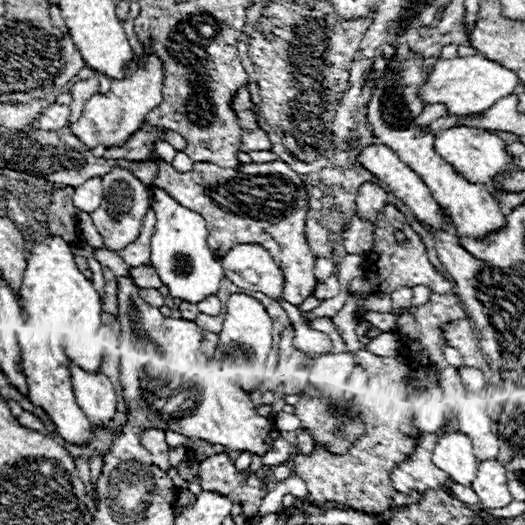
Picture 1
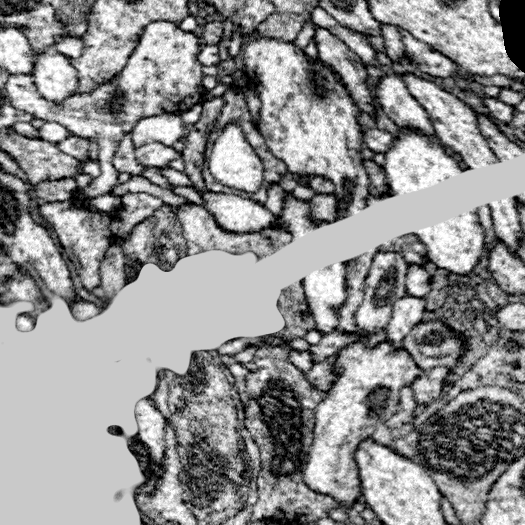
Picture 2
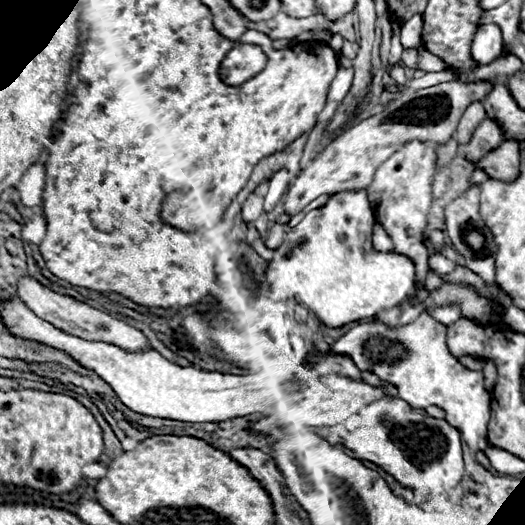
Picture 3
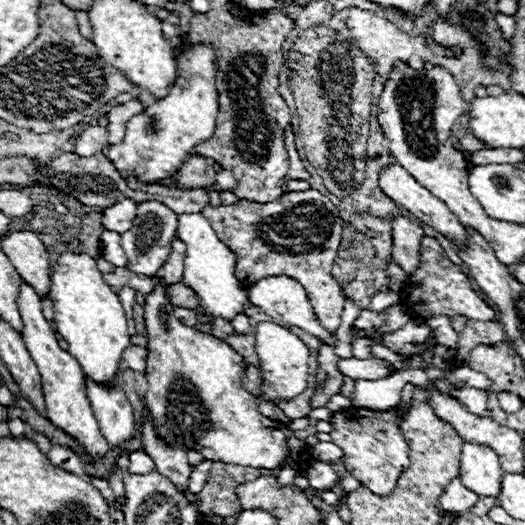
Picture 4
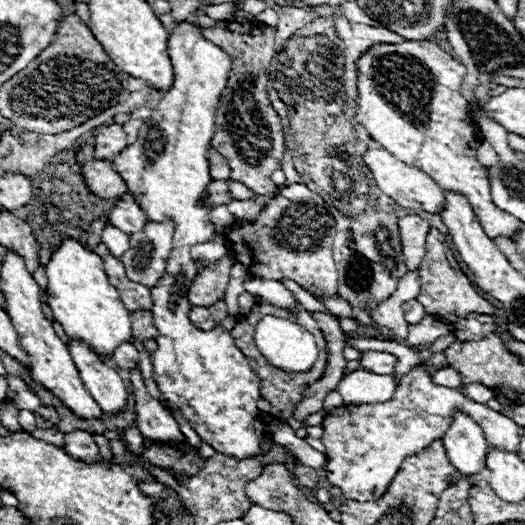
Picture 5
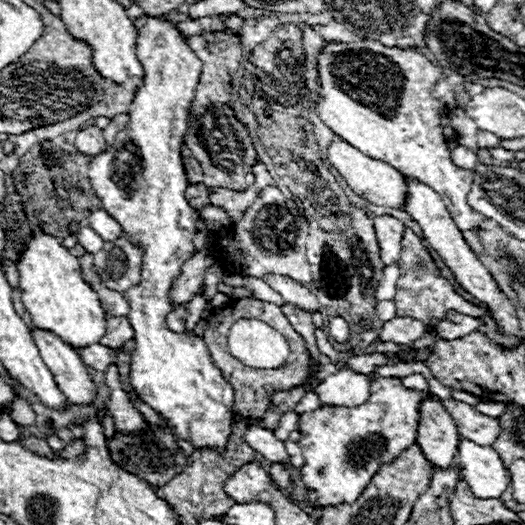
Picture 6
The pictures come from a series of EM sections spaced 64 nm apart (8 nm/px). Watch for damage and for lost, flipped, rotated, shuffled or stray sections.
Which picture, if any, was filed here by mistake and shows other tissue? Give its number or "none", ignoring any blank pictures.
3

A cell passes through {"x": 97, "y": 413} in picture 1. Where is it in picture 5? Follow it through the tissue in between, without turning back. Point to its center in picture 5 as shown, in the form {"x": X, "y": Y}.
{"x": 105, "y": 384}

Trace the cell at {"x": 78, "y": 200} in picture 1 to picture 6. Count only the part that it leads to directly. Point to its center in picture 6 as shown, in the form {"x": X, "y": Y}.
{"x": 103, "y": 224}

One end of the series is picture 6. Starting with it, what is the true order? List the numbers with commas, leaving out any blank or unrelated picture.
6, 5, 2, 4, 1

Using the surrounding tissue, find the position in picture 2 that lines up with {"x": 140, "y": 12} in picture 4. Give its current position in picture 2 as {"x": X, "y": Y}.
{"x": 390, "y": 515}

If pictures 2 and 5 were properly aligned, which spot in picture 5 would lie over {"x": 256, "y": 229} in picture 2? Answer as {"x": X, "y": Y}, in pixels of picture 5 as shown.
{"x": 265, "y": 280}

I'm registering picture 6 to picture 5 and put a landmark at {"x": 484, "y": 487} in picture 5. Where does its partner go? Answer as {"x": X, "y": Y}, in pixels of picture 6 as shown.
{"x": 460, "y": 488}

